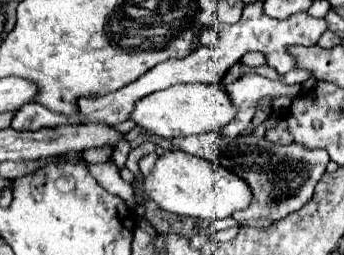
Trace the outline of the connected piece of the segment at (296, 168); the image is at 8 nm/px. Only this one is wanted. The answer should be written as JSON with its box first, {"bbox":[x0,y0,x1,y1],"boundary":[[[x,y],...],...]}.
{"bbox":[171,128,325,224],"boundary":[[[253,128],[245,130],[243,134],[229,138],[223,136],[221,132],[211,132],[211,134],[201,134],[201,136],[185,136],[185,138],[173,138],[171,146],[175,150],[205,158],[217,166],[223,166],[225,170],[237,174],[243,178],[249,188],[251,188],[251,204],[245,210],[237,210],[233,218],[243,224],[243,222],[253,222],[253,220],[281,220],[287,218],[289,214],[297,212],[303,208],[311,198],[317,182],[321,180],[325,172],[325,150],[315,148],[315,150],[305,150],[305,146],[291,142],[285,146],[277,146],[275,142],[269,142],[267,138],[253,138],[251,136]]]}

